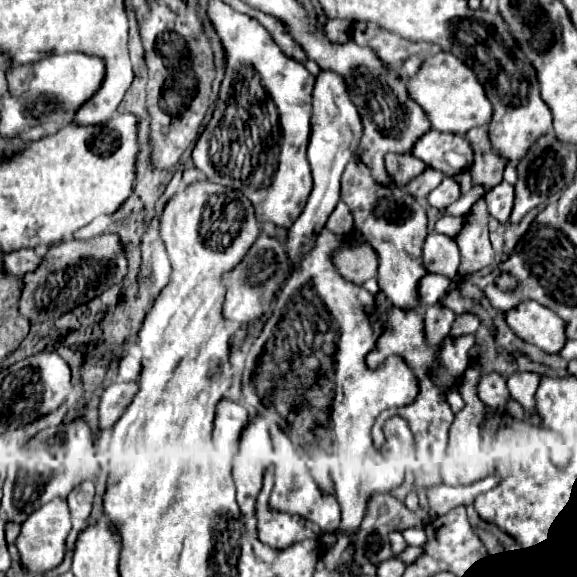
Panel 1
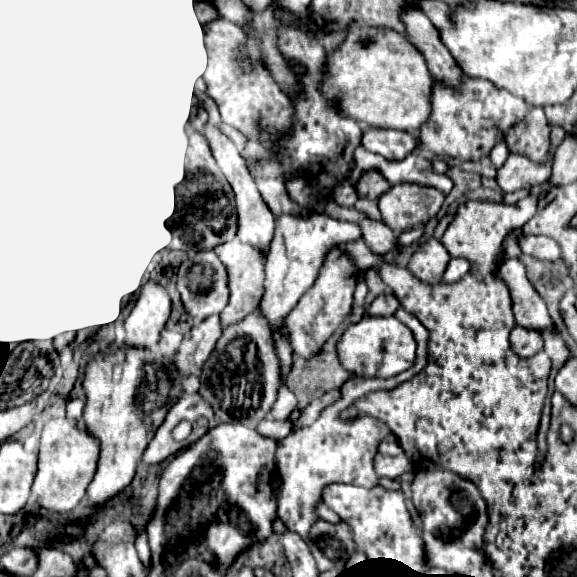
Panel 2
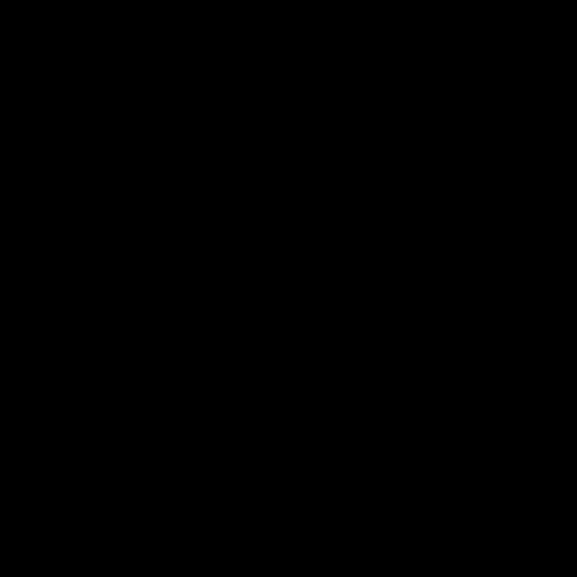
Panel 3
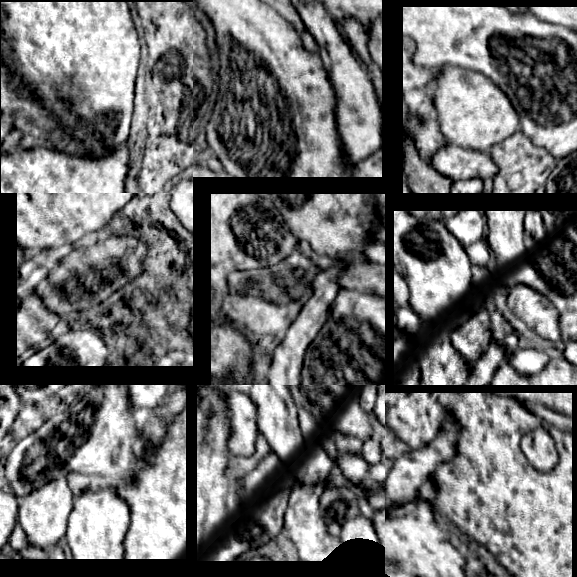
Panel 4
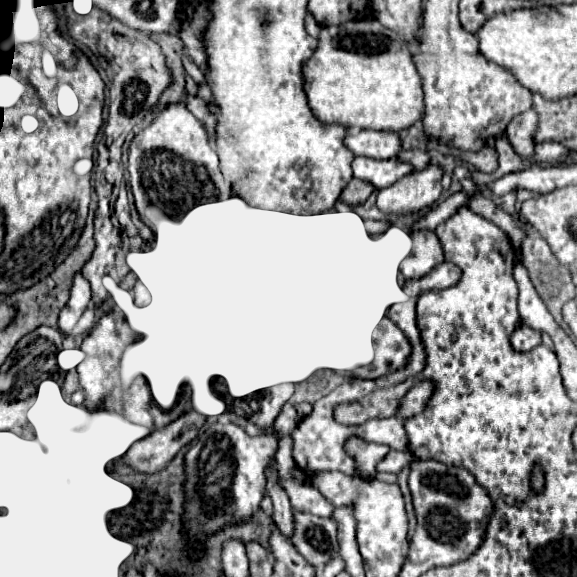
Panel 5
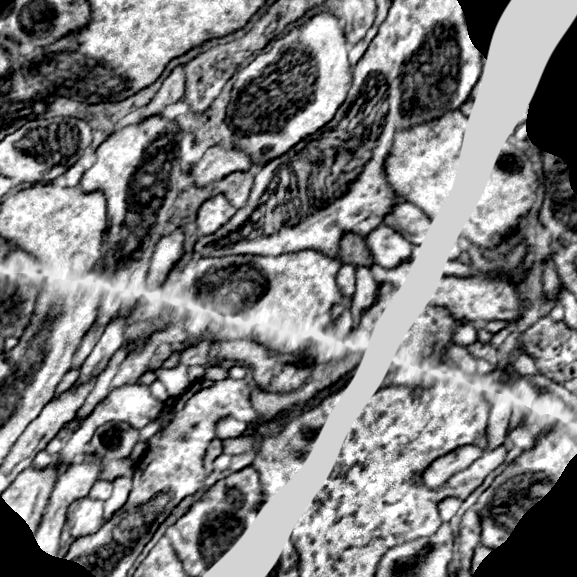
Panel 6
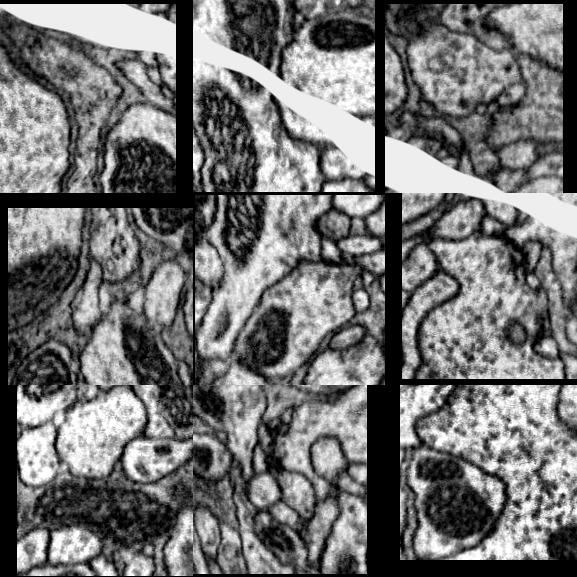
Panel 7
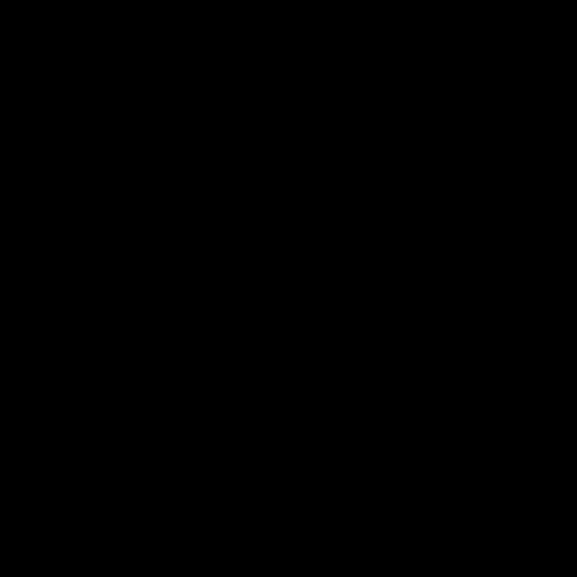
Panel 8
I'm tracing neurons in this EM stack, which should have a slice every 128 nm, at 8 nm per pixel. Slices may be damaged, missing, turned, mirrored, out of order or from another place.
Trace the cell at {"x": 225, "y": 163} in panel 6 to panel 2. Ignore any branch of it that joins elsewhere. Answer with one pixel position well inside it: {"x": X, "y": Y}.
{"x": 144, "y": 327}

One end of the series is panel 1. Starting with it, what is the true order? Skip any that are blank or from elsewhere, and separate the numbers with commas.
1, 4, 2, 5, 7, 6

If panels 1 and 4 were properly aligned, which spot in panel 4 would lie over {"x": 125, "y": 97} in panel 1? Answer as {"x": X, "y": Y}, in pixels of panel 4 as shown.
{"x": 140, "y": 106}

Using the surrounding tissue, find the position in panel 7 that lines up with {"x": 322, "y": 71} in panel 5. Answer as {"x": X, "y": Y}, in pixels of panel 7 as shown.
{"x": 314, "y": 63}

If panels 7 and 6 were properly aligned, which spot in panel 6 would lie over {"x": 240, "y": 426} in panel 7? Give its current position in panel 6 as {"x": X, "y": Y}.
{"x": 177, "y": 351}

